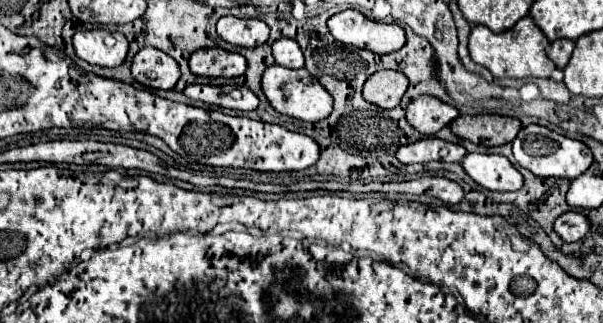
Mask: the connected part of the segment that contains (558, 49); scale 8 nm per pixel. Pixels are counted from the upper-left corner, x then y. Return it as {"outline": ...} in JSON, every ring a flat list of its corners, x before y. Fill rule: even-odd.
{"outline":[[560,38,556,42,550,42,548,48,546,48,546,54,548,58,558,66,558,68,564,68,570,60,570,54,574,50,574,40,570,38]]}

